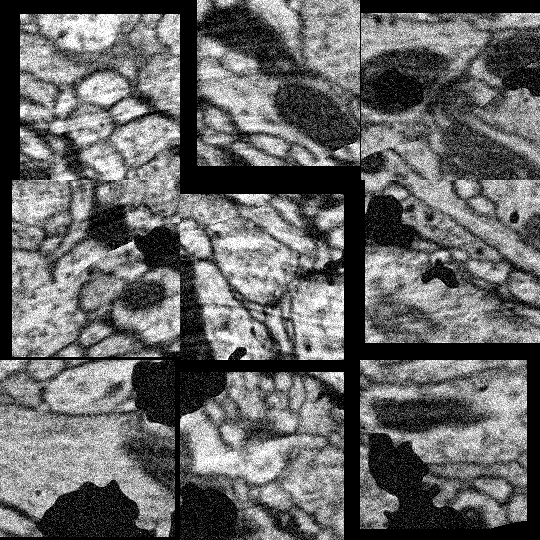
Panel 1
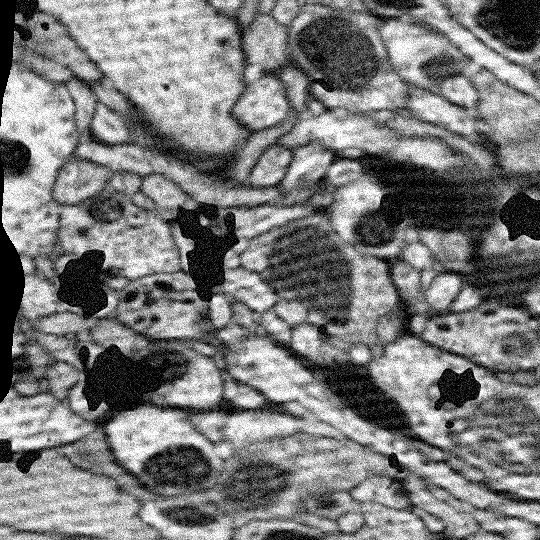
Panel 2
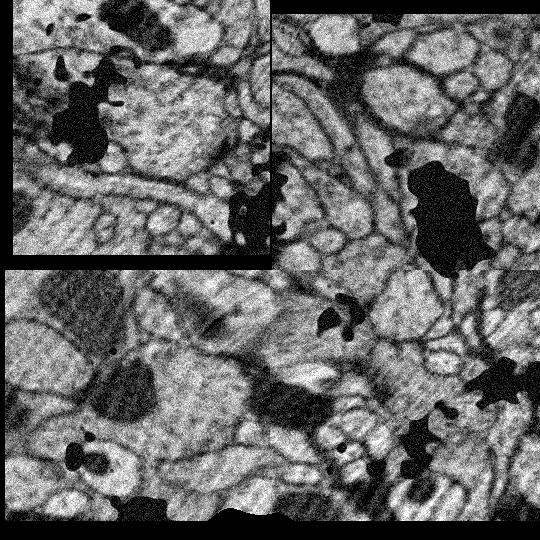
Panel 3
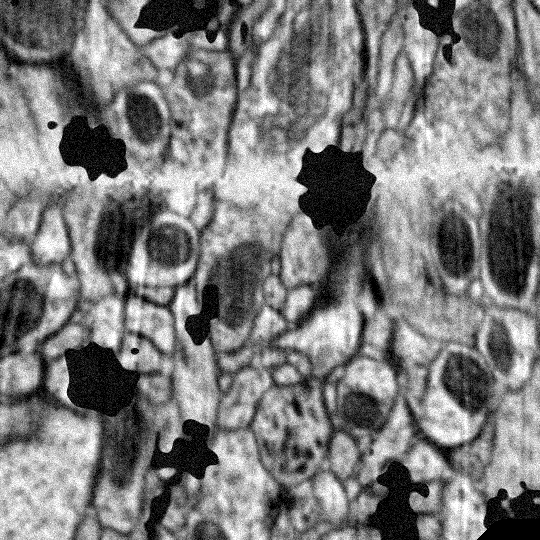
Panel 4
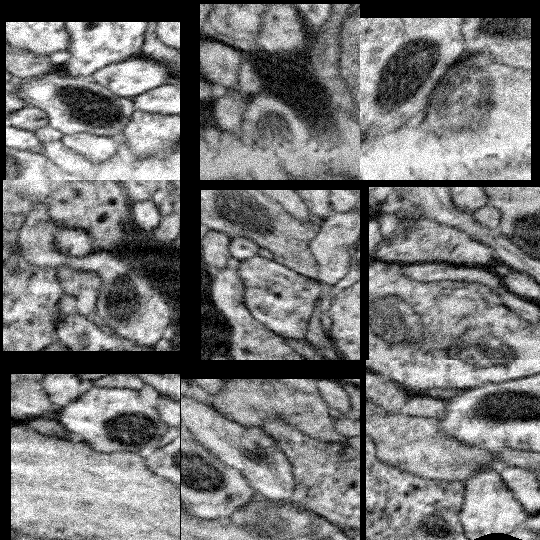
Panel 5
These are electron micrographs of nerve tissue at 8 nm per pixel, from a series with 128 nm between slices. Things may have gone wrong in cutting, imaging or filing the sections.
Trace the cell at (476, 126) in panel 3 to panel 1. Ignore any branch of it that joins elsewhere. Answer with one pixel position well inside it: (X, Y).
(100, 289)

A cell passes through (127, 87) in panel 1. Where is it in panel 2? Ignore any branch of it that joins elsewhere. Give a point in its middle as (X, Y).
(266, 105)

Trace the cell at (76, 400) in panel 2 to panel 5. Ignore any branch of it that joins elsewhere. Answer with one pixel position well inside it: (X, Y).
(65, 388)

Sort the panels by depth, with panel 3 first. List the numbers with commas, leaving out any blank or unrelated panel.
3, 1, 5, 4, 2

